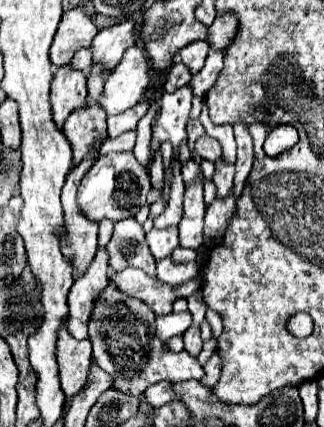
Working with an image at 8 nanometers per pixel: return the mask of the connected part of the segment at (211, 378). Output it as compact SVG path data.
M215 353L203 369L205 369L205 377L201 379L201 383L207 385L207 387L213 387L213 385L219 381L219 375L221 375L221 361L219 361L219 355Z

